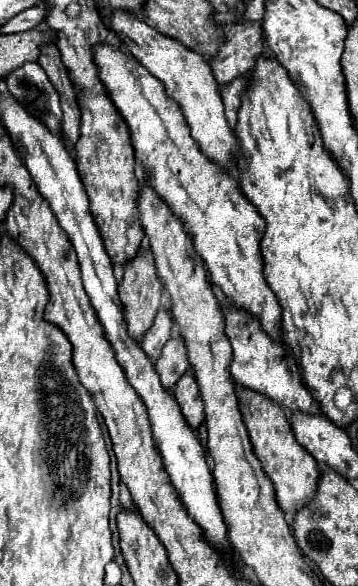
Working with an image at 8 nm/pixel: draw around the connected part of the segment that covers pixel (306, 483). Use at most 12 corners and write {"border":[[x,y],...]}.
{"border":[[242,387],[252,451],[282,511],[314,497],[316,459],[294,441],[284,411]]}

